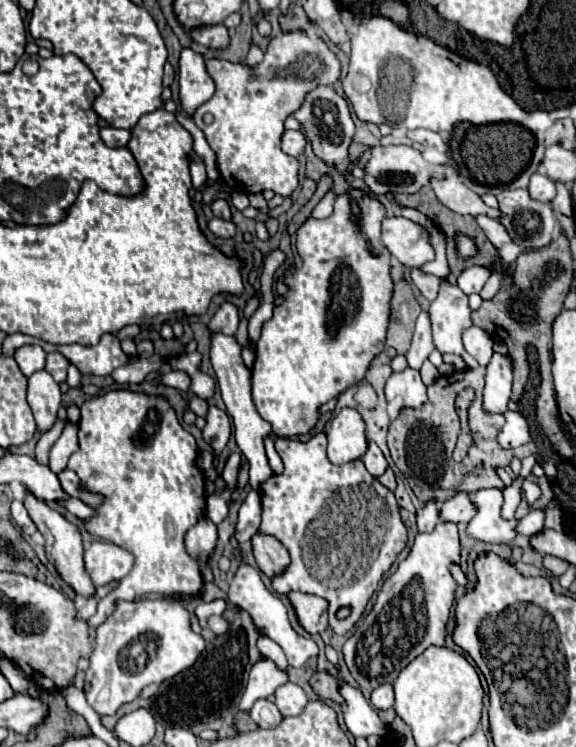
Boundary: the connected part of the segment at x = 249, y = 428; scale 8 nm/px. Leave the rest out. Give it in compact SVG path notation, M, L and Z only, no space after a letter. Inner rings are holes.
M216 333L212 335L212 347L210 347L210 359L212 359L212 367L214 367L214 373L216 373L216 379L218 379L218 387L220 387L220 393L222 393L222 399L226 403L226 411L228 415L232 417L232 423L234 423L234 435L236 435L236 443L242 451L242 455L248 459L250 463L250 485L252 489L258 489L270 475L272 475L272 469L268 465L268 459L266 459L266 451L264 451L264 437L272 433L272 427L270 423L266 423L256 407L254 407L254 401L252 401L252 387L250 387L250 369L244 365L242 361L242 355L240 355L240 345L236 343L234 337L228 337L228 335L222 335L222 333Z

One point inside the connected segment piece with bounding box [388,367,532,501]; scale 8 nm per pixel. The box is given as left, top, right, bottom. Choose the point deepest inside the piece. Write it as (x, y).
(421, 441)

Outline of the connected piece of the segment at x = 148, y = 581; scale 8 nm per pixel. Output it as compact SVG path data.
M128 389L106 391L88 399L82 405L82 415L78 421L78 451L72 453L68 469L72 469L82 483L106 497L106 503L96 509L96 517L86 523L86 529L92 535L102 537L136 557L134 569L124 577L108 597L98 603L96 615L88 619L88 625L94 629L102 623L112 611L116 599L132 601L144 593L176 593L176 595L198 595L202 591L202 575L198 563L184 549L184 533L200 519L206 507L204 495L204 473L196 467L198 447L194 437L180 425L174 409L162 395L134 393Z

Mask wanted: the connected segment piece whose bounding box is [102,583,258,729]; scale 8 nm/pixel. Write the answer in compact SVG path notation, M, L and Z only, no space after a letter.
M205 583L204 591L201 598L210 602L220 598L226 601L228 611L223 613L223 617L230 624L230 631L222 637L216 637L216 641L202 653L202 657L196 661L196 665L192 665L190 669L178 673L176 677L164 681L160 685L160 691L156 697L150 699L136 699L132 703L122 705L116 715L110 717L102 717L102 725L108 729L114 729L114 725L130 711L144 707L148 709L156 721L160 721L164 727L190 727L194 723L200 721L210 721L214 717L218 717L224 709L228 709L244 691L246 683L248 683L248 671L250 671L250 661L248 661L248 653L250 647L256 647L256 637L258 637L258 629L254 627L250 615L244 609L236 609L228 600L227 593L219 589L214 583Z

